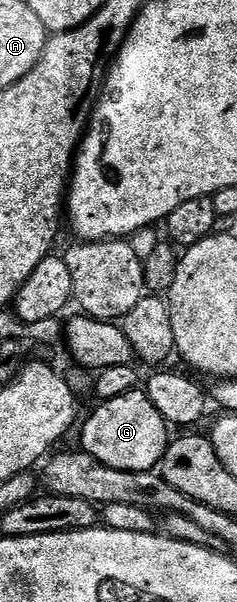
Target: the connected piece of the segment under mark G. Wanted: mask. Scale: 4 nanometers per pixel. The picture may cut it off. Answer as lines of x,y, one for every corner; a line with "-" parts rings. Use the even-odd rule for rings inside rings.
135,389
97,405
82,427
81,450
112,469
153,472
162,462
172,431
147,392

